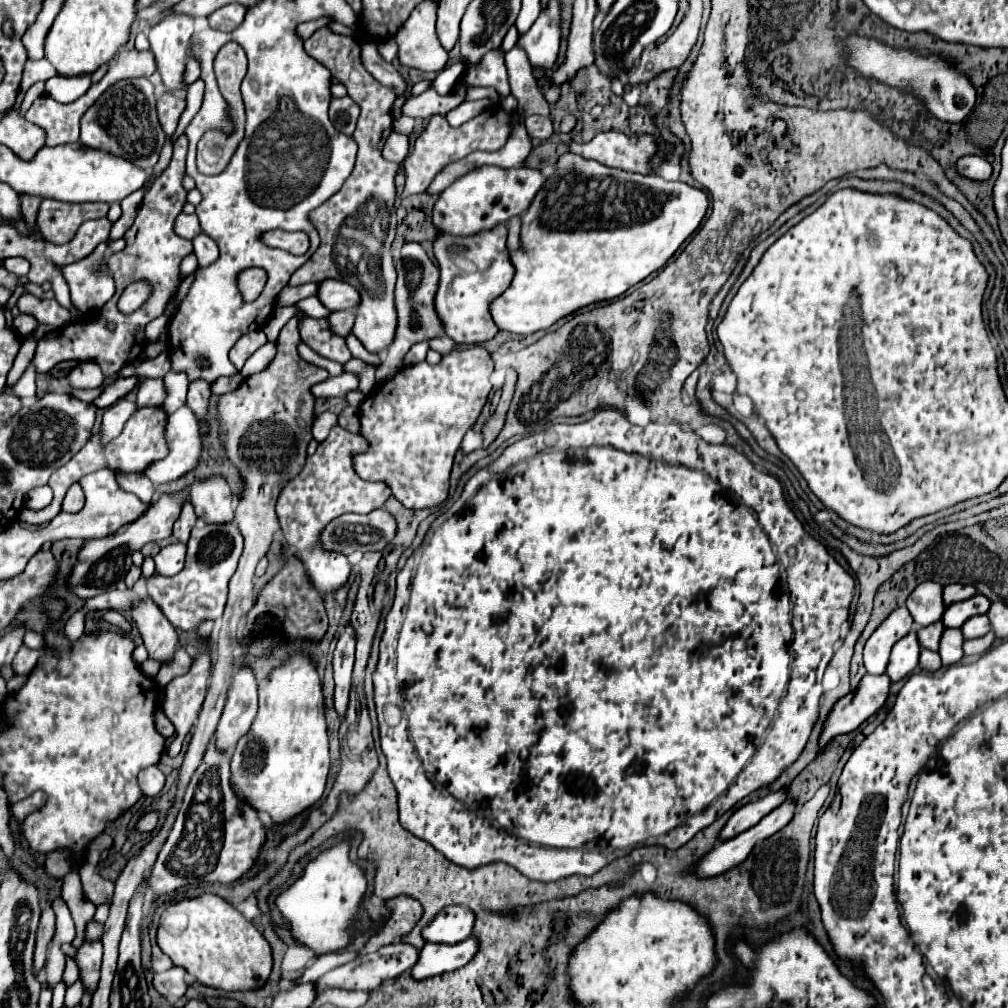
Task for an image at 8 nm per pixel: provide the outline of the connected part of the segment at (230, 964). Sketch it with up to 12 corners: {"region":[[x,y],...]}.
{"region":[[216,894],[182,898],[156,944],[200,984],[262,986],[264,936]]}

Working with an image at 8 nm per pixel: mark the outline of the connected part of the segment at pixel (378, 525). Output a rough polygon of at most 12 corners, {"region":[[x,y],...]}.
{"region":[[342,514],[320,534],[328,552],[384,550],[396,534],[394,518]]}

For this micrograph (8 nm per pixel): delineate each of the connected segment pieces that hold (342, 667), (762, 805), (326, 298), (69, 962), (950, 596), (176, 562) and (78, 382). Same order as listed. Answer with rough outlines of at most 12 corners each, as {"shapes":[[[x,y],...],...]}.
{"shapes":[[[348,624],[334,648],[334,706],[348,706],[356,632]],[[772,792],[736,810],[720,832],[730,840],[758,824],[786,800]],[[322,280],[316,296],[330,312],[356,308],[348,282]],[[66,956],[62,980],[66,986],[79,978],[79,969],[74,960]],[[944,586],[944,606],[968,600],[976,594],[974,586]],[[186,544],[164,546],[154,556],[157,571],[177,574],[184,564]],[[98,364],[70,372],[74,388],[100,388],[106,376]]]}

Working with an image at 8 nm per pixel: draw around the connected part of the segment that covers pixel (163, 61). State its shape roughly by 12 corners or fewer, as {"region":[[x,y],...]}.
{"region":[[166,14],[148,38],[162,82],[184,88],[194,20]]}

